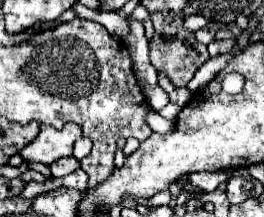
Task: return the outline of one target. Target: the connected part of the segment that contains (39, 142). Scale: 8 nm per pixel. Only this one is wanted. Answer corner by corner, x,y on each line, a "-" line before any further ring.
66,123
64,129
54,129
50,125
42,125
38,137
26,145
20,155
26,161
36,161
36,163
54,163
60,157
72,155
72,147
76,139
82,137
82,129
76,123

